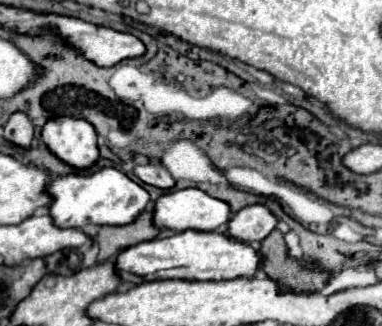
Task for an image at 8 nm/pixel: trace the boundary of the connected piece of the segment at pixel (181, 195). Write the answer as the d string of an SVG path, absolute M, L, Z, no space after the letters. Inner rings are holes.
M182 189L182 191L170 191L164 193L162 197L156 199L154 205L154 225L158 229L170 229L170 231L186 231L186 229L194 229L194 231L214 231L222 225L226 225L230 219L230 207L220 201L210 197L208 193L200 191L200 189Z

